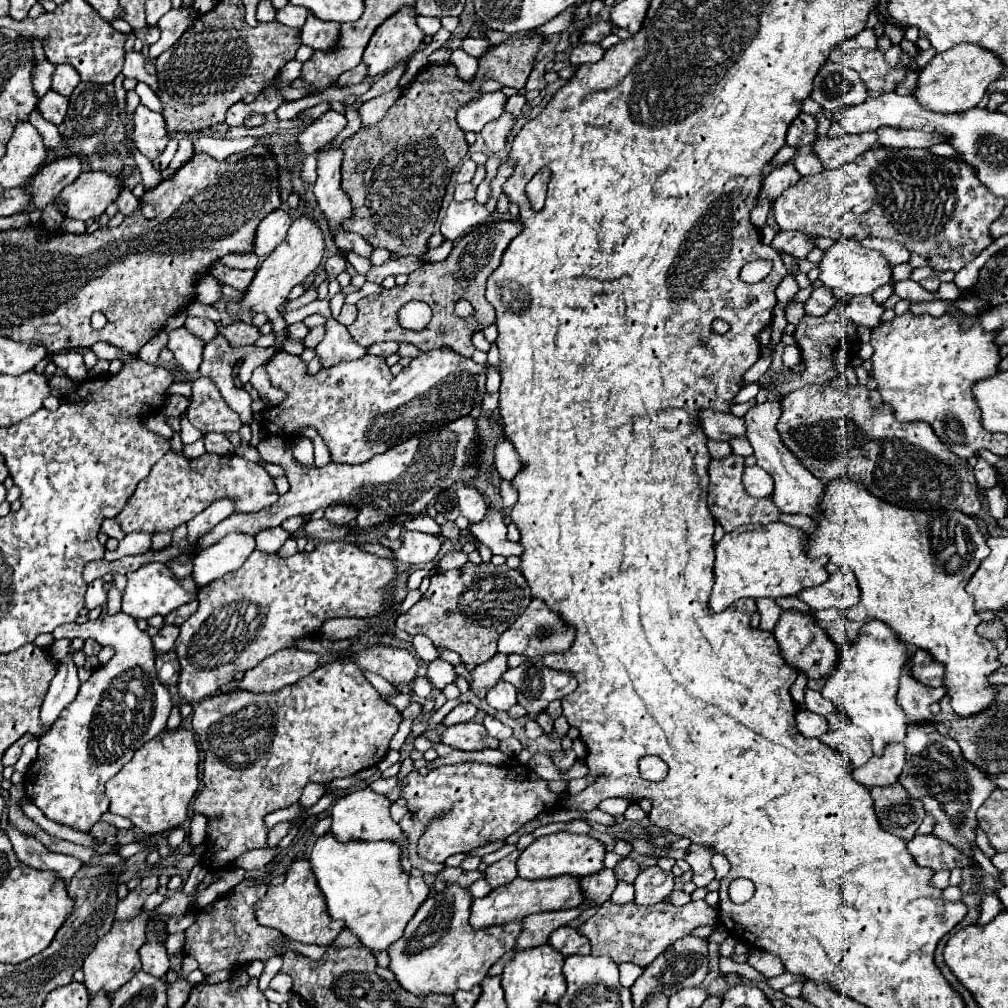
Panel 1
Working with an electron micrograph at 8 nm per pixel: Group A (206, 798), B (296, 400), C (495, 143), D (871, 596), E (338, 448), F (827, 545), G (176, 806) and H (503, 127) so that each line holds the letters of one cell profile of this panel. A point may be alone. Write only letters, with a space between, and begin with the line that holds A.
A
B E
C H
D F
G

